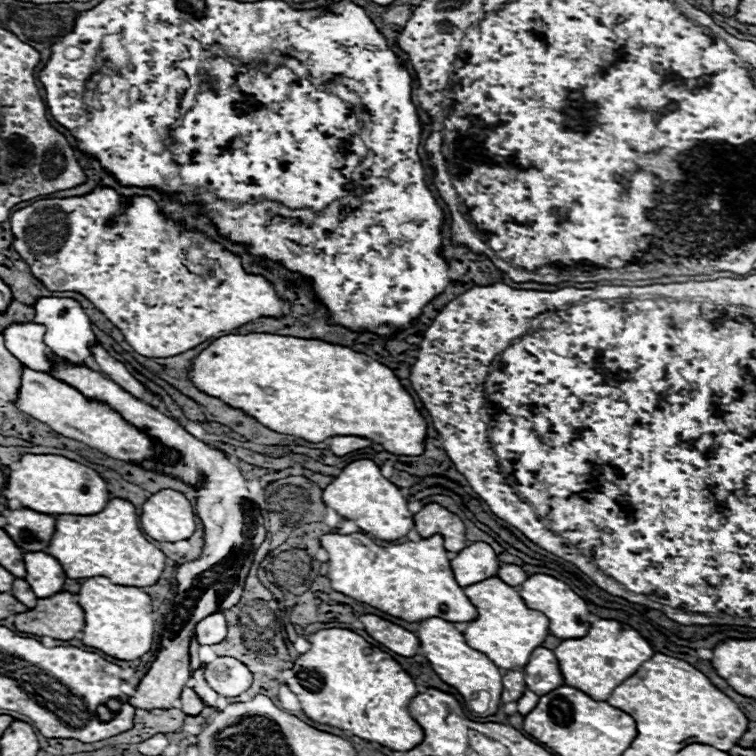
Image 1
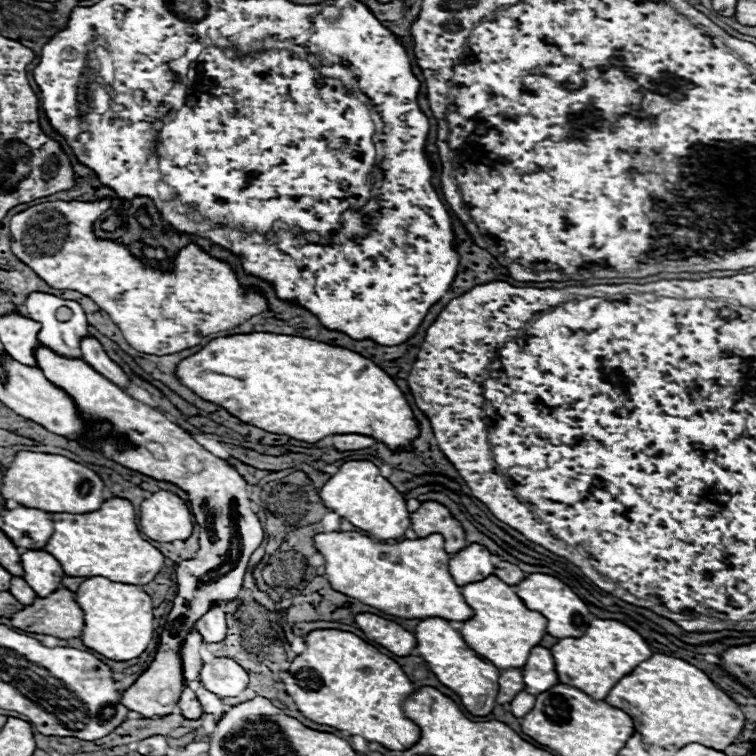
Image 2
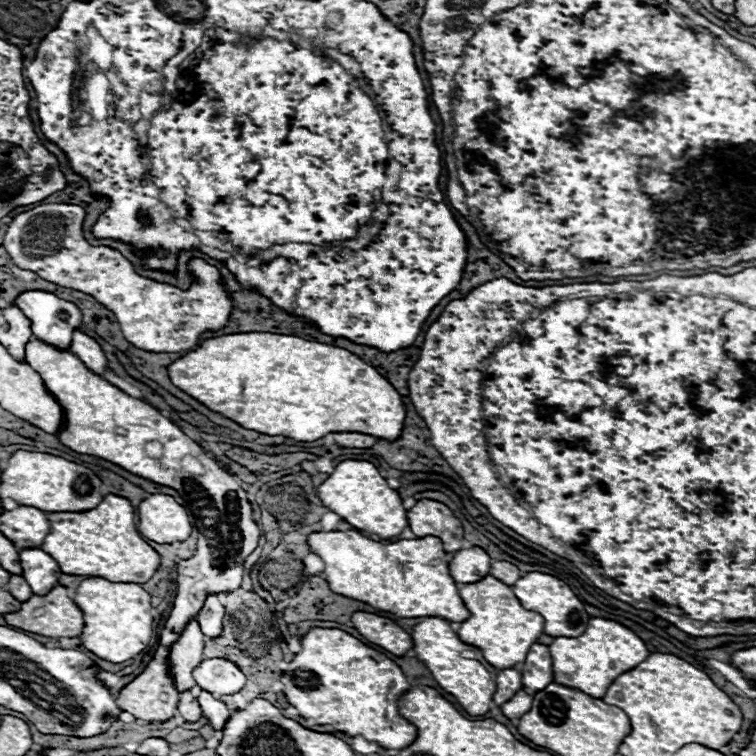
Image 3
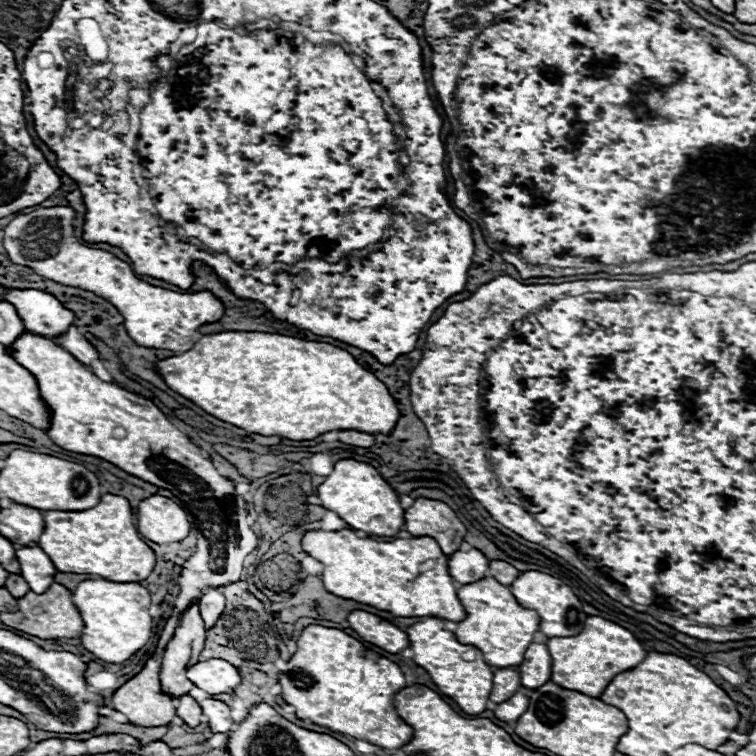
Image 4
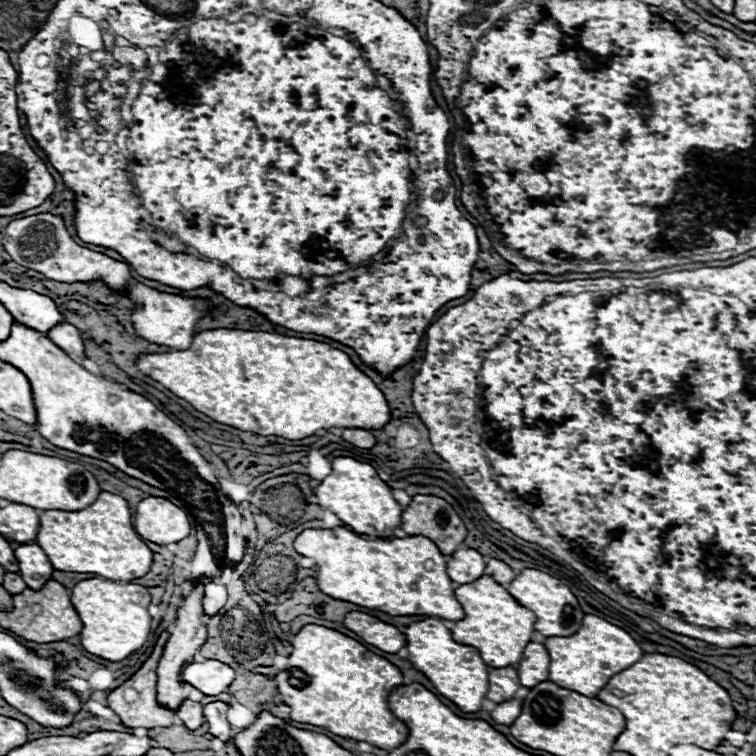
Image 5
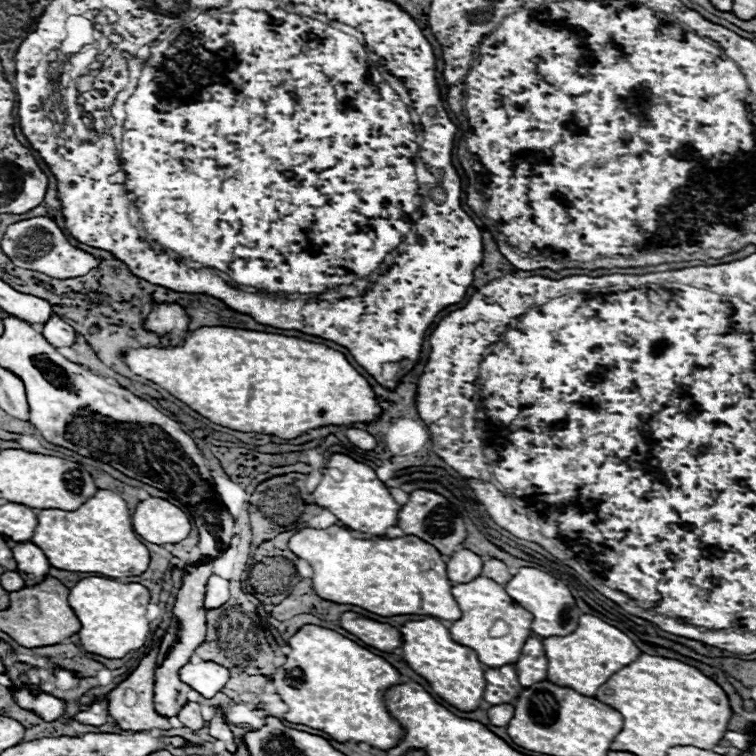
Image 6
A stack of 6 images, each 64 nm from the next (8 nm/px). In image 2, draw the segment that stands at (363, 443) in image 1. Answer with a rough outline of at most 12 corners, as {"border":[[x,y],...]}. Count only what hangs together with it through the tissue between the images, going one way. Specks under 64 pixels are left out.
{"border":[[336,434],[334,448],[360,450],[376,440],[362,434]]}

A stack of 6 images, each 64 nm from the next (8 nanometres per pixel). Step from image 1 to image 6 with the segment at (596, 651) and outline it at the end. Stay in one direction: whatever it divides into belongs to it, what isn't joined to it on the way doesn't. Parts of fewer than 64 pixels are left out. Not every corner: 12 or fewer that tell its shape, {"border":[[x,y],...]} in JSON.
{"border":[[596,616],[542,640],[546,678],[584,696],[640,656]]}

